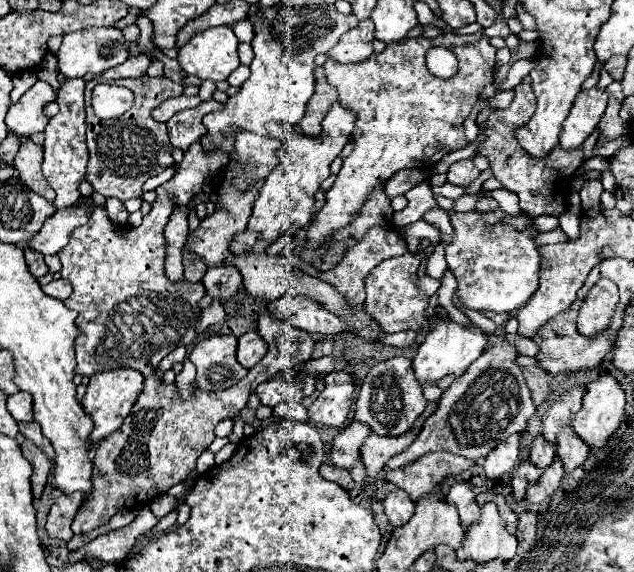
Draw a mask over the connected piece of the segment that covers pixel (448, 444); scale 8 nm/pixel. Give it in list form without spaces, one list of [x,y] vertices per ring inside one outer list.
[[[493,345],[485,349],[481,357],[473,365],[469,365],[465,373],[457,377],[441,395],[437,411],[425,421],[413,445],[407,447],[401,455],[395,455],[387,463],[387,467],[403,467],[423,453],[441,449],[477,461],[493,451],[493,447],[497,447],[497,443],[501,443],[509,435],[527,429],[527,423],[535,413],[535,405],[525,385],[521,367],[515,365],[517,355],[519,353],[515,345]]]

